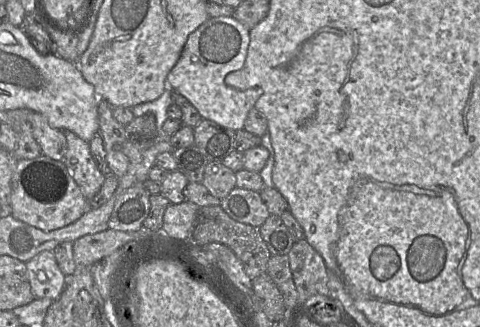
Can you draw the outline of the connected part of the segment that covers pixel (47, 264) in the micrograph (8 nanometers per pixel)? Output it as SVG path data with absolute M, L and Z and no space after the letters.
M42 251L26 263L28 280L35 298L56 300L66 286L53 251Z

